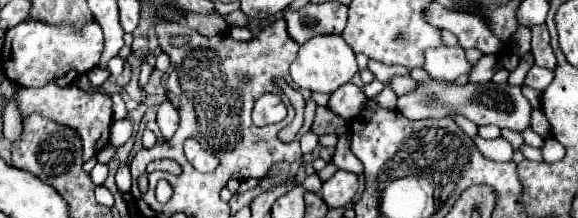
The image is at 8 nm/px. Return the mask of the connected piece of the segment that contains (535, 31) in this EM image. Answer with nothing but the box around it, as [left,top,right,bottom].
[530,24,556,70]

